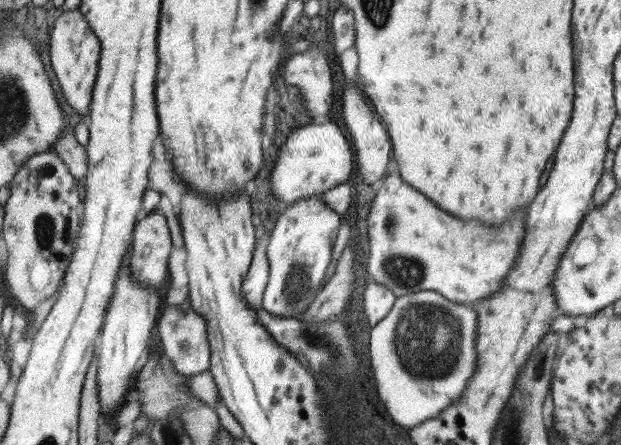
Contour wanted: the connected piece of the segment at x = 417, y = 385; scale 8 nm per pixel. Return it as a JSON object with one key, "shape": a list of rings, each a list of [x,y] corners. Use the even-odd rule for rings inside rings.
{"shape":[[[431,291],[396,297],[389,313],[369,331],[369,366],[379,400],[395,424],[411,428],[437,416],[462,397],[468,378],[476,369],[476,314],[468,304],[451,303]]]}

